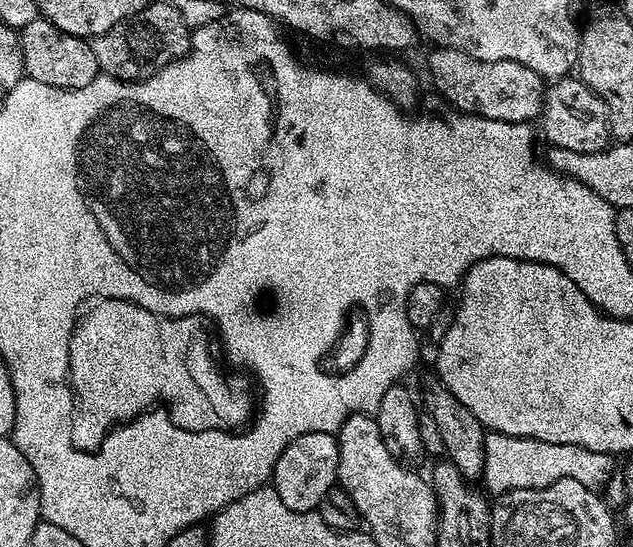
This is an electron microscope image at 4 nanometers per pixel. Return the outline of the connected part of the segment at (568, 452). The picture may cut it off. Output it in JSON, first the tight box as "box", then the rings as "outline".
{"box":[480,431,614,495],"outline":[[[492,431],[485,435],[485,458],[480,480],[490,494],[500,495],[520,489],[542,489],[551,487],[564,477],[583,483],[583,487],[594,491],[604,490],[604,485],[613,477],[614,458],[608,453],[587,451],[583,447],[563,443],[543,443],[530,437],[512,437]]]}

